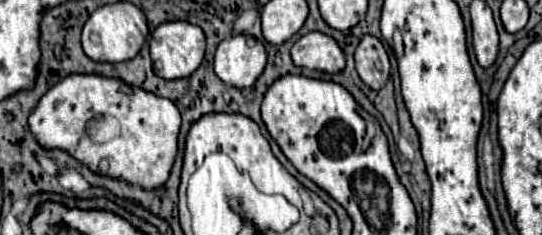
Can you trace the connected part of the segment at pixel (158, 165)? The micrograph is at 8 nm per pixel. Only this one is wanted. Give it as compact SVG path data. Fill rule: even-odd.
M68 75L48 89L30 113L30 131L44 149L64 149L76 161L114 179L128 181L142 189L158 189L168 177L178 151L180 115L170 99L158 99L120 79L102 75ZM110 115L120 123L120 133L106 143L94 143L86 131L90 119Z

